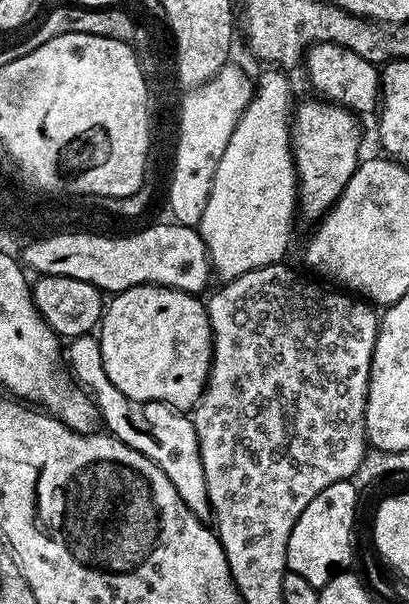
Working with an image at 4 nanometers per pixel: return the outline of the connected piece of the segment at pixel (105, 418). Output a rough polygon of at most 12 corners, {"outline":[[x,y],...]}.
{"outline":[[96,335],[67,368],[118,440],[151,458],[199,518],[211,509],[192,419],[134,406],[107,378]]}

